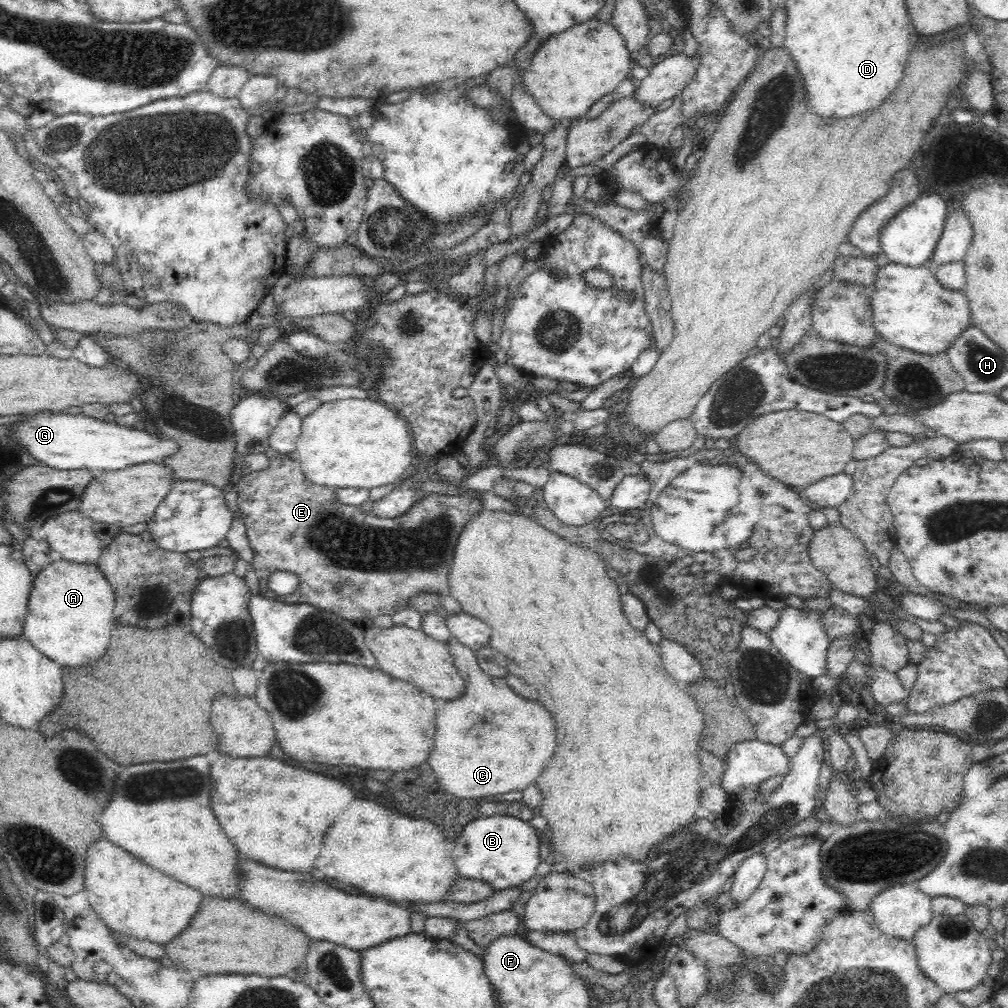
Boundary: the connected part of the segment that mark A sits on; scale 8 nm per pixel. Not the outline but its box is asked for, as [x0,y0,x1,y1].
[23,561,114,668]

